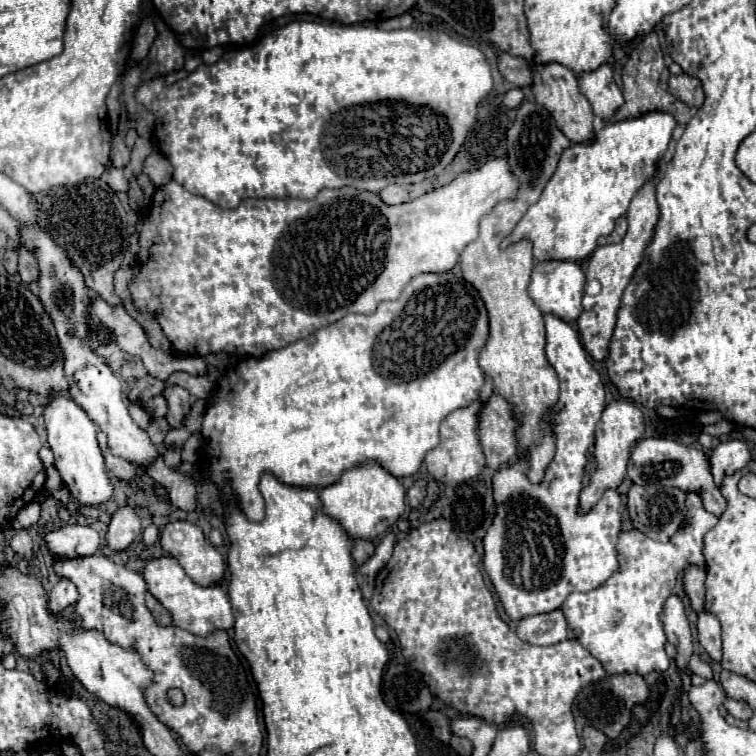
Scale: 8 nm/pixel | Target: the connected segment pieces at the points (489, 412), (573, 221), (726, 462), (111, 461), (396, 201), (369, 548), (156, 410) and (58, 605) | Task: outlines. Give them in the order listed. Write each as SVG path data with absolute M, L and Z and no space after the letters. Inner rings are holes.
M493 393L479 413L477 427L477 437L485 455L485 467L501 469L511 463L517 453L515 427L517 423L509 403Z
M651 111L643 113L643 117L609 123L595 131L589 143L565 149L539 201L527 209L503 245L529 239L537 261L581 261L589 257L597 247L597 239L613 231L615 221L627 213L631 199L655 177L657 163L665 157L675 127L675 115Z
M731 439L731 441L725 441L719 447L715 447L707 455L707 459L709 459L709 469L715 479L715 485L721 487L721 481L725 475L731 475L731 473L743 469L751 461L751 453L749 453L749 447L745 445L745 441Z
M101 429L97 431L97 441L99 441L99 447L101 447L101 451L103 451L107 471L109 471L111 475L115 475L115 477L119 477L119 479L127 479L129 483L133 483L135 477L143 473L143 469L135 467L133 463L121 459L121 457L115 457L115 455L111 453L111 449L109 449L109 445L107 445L107 435L105 435Z
M387 185L387 189L383 189L379 193L379 197L387 205L401 205L407 201L407 187L405 185Z
M355 539L355 543L353 543L353 557L355 557L357 565L365 563L373 553L375 553L375 543L373 541Z
M157 395L157 397L153 397L151 401L147 401L143 407L147 409L147 413L149 413L151 417L163 417L165 411L167 411L167 401L165 401L163 395Z
M61 577L59 583L57 583L57 585L51 589L51 593L49 593L49 607L51 607L51 611L61 613L61 611L67 609L69 605L73 605L73 603L77 601L77 597L79 597L77 587L75 587L69 579Z

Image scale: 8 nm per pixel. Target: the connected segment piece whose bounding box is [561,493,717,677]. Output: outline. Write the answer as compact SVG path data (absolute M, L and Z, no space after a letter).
M687 493L687 507L687 529L677 531L665 543L653 541L635 529L619 533L619 569L601 587L589 593L571 593L561 607L569 629L577 633L577 641L601 661L607 675L639 673L645 677L651 671L667 671L671 665L665 655L667 637L661 621L663 605L671 595L677 577L681 577L687 567L695 565L705 569L703 537L717 525L717 517L703 509L697 493Z

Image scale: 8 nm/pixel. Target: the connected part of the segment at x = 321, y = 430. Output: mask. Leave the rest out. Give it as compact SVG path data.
M451 271L447 273L425 273L417 275L409 281L409 285L403 289L403 295L395 301L381 301L377 311L371 315L357 315L349 313L341 321L335 321L329 327L323 327L315 331L313 335L295 341L283 349L267 353L263 359L245 359L235 365L235 369L225 371L221 381L217 383L217 391L213 393L213 401L209 401L205 419L203 419L203 437L205 437L205 455L211 461L211 471L213 471L213 481L217 485L223 485L225 479L233 481L233 489L237 491L239 505L247 513L249 521L261 521L263 519L263 497L257 489L259 477L263 471L273 473L279 481L287 485L301 485L301 487L327 487L335 483L345 469L355 467L357 463L365 459L375 459L381 463L385 469L389 469L395 477L407 477L417 473L417 469L423 463L423 457L429 449L433 449L439 443L439 425L441 421L453 413L455 409L463 409L471 405L473 401L479 399L479 391L485 383L485 375L477 363L479 351L487 343L489 337L489 317L485 303L477 289L473 289L471 283L467 283L463 277L453 275Z

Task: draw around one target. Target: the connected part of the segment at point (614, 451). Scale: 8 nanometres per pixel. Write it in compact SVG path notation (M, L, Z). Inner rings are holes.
M613 401L611 405L605 407L601 421L597 425L597 441L595 441L597 469L595 469L589 485L585 485L579 493L579 513L589 513L607 489L617 489L623 483L623 479L627 475L631 443L635 443L641 437L643 437L643 415L637 405L633 405L631 401Z

